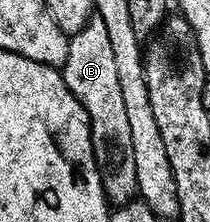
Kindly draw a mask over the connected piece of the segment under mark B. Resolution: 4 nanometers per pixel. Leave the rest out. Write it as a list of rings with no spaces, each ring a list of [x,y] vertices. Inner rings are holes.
[[[98,17],[87,20],[77,34],[70,36],[68,59],[62,68],[65,85],[81,101],[91,122],[93,153],[97,161],[103,191],[111,205],[126,205],[137,195],[137,164],[133,162],[133,133],[129,133],[129,117],[125,114],[125,101],[121,98],[121,84],[117,82],[117,69],[113,48],[105,21]]]

